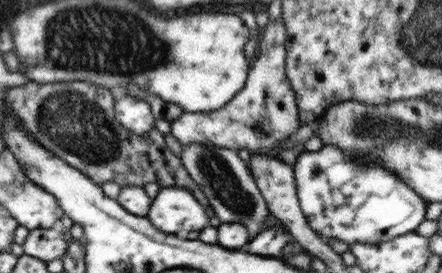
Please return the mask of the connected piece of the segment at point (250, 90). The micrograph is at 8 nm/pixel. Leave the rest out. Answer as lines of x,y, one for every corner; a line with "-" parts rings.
281,17
277,21
268,20
260,35
260,47
257,49
255,65
248,74
248,82
231,103
213,112
186,112
171,122
171,134
182,146
199,142
235,151
246,148
249,151
265,152
267,148
276,150
279,144
283,144
301,127
293,86
286,76
285,30
285,22

